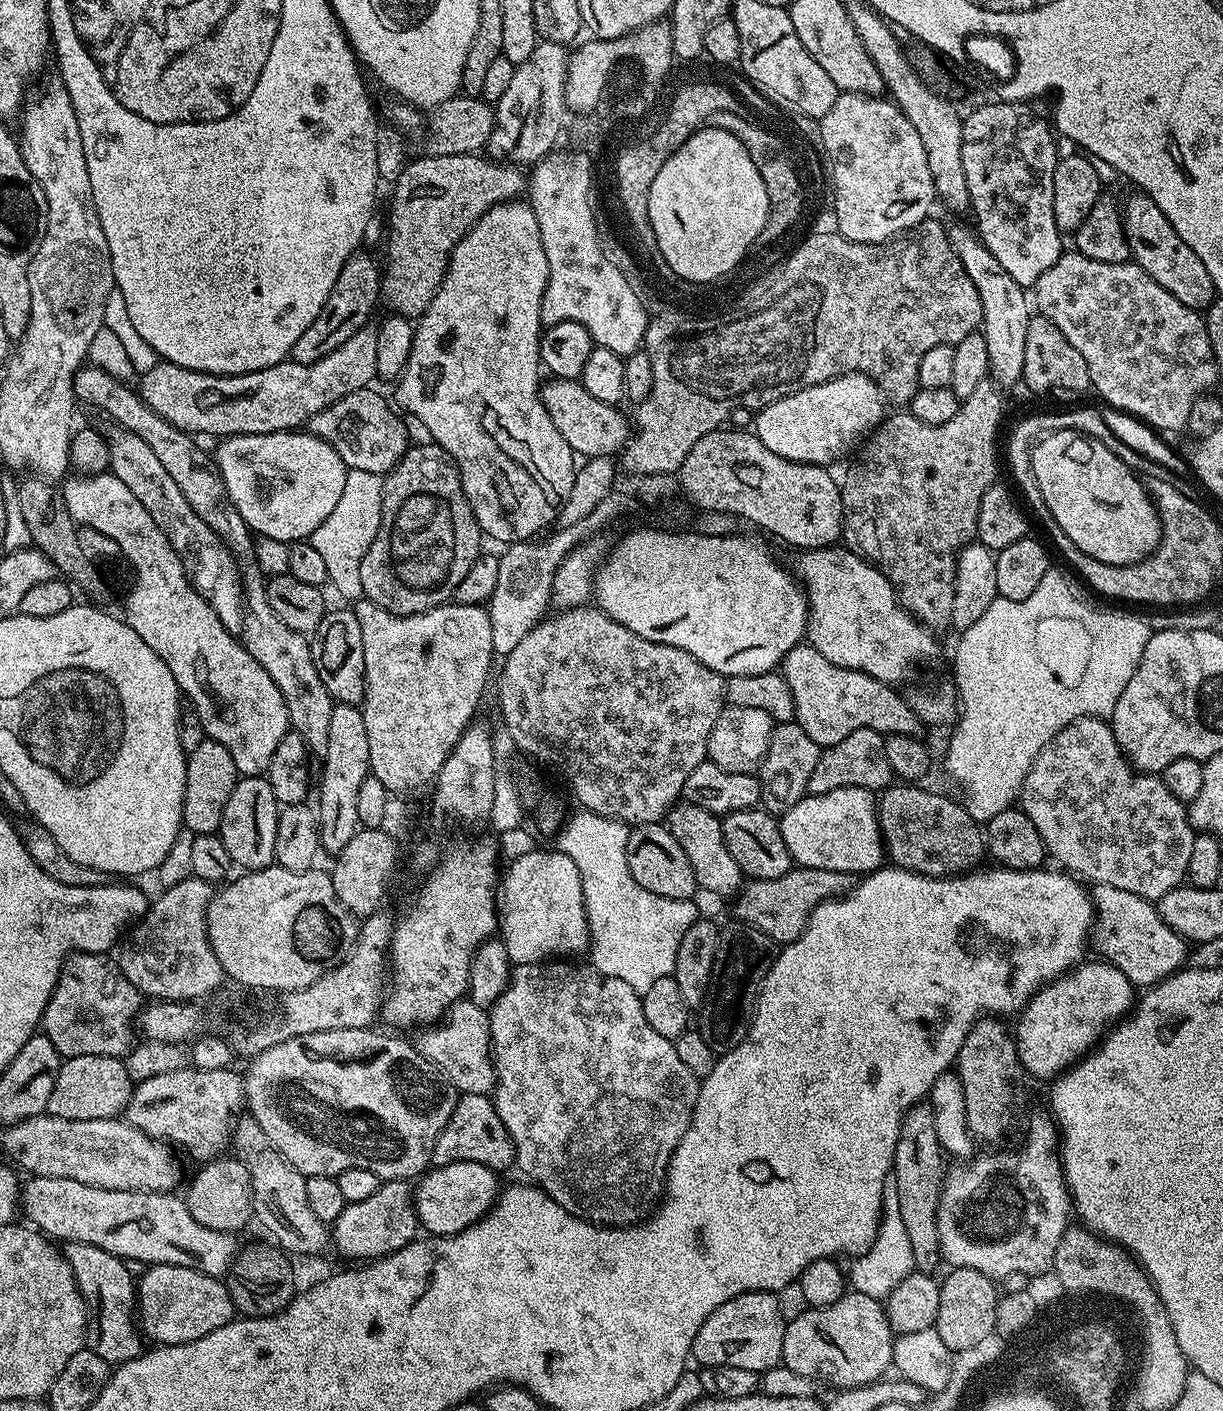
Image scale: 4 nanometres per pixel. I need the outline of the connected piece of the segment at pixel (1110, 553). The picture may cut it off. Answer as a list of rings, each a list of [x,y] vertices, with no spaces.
[[[1074,430],[1051,431],[1035,441],[1030,475],[1036,481],[1050,514],[1054,516],[1054,522],[1058,522],[1058,526],[1066,532],[1070,542],[1078,546],[1078,550],[1098,558],[1098,562],[1138,564],[1151,556],[1160,544],[1160,519],[1156,517],[1156,506],[1141,477],[1131,472],[1122,458],[1114,458],[1114,454],[1110,454],[1110,450],[1106,450],[1106,446],[1102,446],[1102,442],[1094,437],[1077,434]]]

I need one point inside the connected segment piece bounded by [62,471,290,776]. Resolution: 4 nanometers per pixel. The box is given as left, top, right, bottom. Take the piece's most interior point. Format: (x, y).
(240, 707)

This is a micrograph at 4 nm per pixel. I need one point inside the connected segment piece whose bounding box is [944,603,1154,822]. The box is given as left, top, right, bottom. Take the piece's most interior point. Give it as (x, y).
(1022, 674)

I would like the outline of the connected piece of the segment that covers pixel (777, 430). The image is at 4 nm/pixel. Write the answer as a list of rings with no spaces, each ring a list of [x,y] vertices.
[[[848,373],[775,400],[755,415],[754,434],[779,457],[803,464],[832,466],[883,423],[884,396],[868,376]]]

